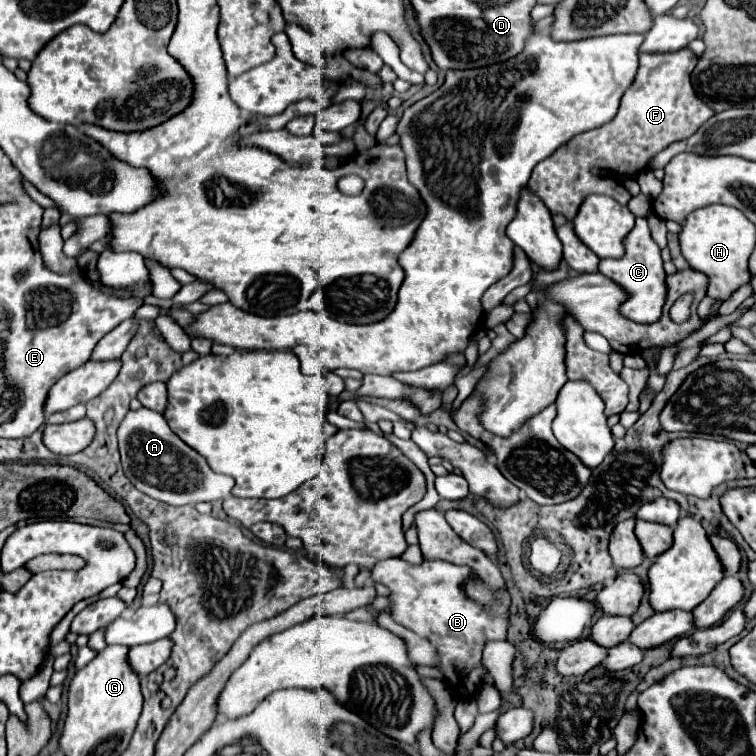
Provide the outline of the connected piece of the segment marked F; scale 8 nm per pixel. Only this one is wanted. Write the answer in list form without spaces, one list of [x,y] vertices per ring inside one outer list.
[[[680,49],[676,53],[642,53],[636,79],[624,93],[616,117],[600,129],[572,137],[572,141],[560,145],[560,149],[540,161],[532,171],[528,191],[540,197],[552,215],[564,215],[572,221],[580,203],[592,195],[592,189],[586,185],[590,169],[608,169],[630,177],[636,173],[642,175],[656,153],[678,139],[690,137],[714,115],[692,91],[690,73],[696,61],[698,57],[690,49]]]

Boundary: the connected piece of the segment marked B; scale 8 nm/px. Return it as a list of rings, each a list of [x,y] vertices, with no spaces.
[[[402,557],[384,559],[374,565],[372,581],[382,583],[390,589],[388,615],[428,639],[438,651],[436,669],[444,675],[446,683],[458,697],[472,697],[484,683],[488,669],[482,663],[482,651],[488,641],[506,639],[510,595],[506,589],[494,591],[494,603],[480,605],[476,599],[466,595],[466,585],[480,581],[472,569],[464,565],[452,565],[448,561],[422,559],[420,565],[412,565]]]

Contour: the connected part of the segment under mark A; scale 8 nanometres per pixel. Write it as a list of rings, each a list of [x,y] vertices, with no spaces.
[[[146,407],[130,411],[118,427],[118,443],[124,475],[138,491],[162,503],[188,505],[200,501],[226,499],[232,493],[232,477],[212,471],[208,461],[204,461],[200,453],[194,453],[188,445],[184,445],[184,441],[180,441],[180,437],[172,433],[160,413],[154,413]]]

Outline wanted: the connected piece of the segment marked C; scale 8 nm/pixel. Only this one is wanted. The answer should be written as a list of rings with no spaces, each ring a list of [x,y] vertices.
[[[648,213],[646,217],[636,217],[636,225],[632,229],[632,233],[624,239],[624,257],[620,259],[602,259],[600,261],[600,273],[606,275],[608,279],[612,279],[614,283],[618,283],[626,293],[628,293],[628,299],[620,305],[620,313],[636,323],[654,323],[660,319],[660,313],[662,313],[662,307],[664,307],[664,301],[666,301],[666,273],[664,273],[664,267],[662,267],[662,257],[660,257],[660,247],[656,245],[656,241],[652,239],[650,235],[650,227],[648,227],[648,217],[652,213]]]

